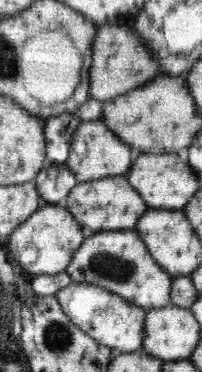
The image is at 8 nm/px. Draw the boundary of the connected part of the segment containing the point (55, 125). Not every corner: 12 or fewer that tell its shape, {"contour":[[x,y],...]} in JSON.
{"contour":[[66,112],[46,119],[47,165],[66,163],[81,119]]}

